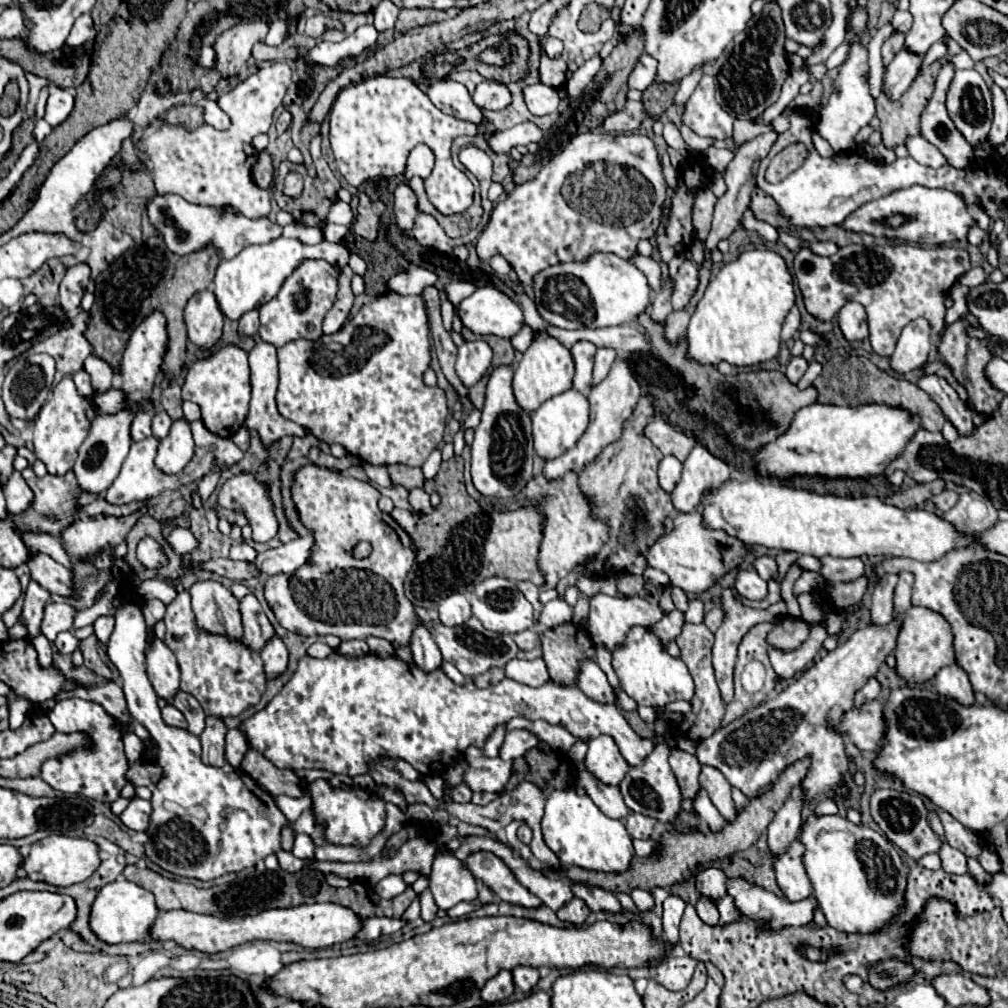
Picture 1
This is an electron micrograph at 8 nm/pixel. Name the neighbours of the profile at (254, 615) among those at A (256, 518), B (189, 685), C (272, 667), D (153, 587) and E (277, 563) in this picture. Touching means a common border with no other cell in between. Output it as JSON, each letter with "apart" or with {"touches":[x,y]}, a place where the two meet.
{"A":"apart","B":{"touches":[249,646]},"C":{"touches":[266,641]},"D":"apart","E":"apart"}

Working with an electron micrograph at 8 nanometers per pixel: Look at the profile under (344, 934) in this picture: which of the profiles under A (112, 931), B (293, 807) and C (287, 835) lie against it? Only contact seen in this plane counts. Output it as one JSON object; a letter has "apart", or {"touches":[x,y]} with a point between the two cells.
{"A":{"touches":[153,924]},"B":"apart","C":"apart"}

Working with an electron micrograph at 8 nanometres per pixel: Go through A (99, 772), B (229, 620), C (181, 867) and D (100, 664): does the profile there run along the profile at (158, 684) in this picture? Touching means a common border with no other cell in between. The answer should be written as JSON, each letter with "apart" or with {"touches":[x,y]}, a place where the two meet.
{"A":"apart","B":"apart","C":{"touches":[146,672]},"D":"apart"}

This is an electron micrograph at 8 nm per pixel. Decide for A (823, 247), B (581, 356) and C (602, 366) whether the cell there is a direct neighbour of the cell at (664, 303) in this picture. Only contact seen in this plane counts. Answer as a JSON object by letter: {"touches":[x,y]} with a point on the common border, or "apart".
{"A":"apart","B":"apart","C":"apart"}

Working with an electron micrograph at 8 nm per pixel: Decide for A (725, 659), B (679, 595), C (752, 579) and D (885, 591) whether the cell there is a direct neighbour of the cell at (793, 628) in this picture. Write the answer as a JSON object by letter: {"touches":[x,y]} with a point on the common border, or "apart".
{"A":{"touches":[778,617]},"B":"apart","C":"apart","D":"apart"}

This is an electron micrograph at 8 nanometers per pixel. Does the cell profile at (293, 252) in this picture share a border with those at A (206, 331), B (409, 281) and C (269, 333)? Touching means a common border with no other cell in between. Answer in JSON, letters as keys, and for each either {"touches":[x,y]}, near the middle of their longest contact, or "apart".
{"A":{"touches":[218,302]},"B":"apart","C":{"touches":[294,270]}}

